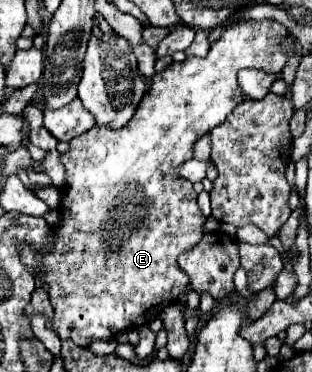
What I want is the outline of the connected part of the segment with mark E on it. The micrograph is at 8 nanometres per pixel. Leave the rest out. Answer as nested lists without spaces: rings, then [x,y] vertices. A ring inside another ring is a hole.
[[[272,19],[236,23],[210,47],[206,57],[188,57],[184,63],[174,63],[168,71],[156,73],[132,121],[122,129],[94,125],[70,141],[70,149],[60,155],[60,163],[66,169],[66,183],[60,201],[60,223],[52,229],[50,243],[40,251],[40,247],[28,241],[16,241],[26,269],[50,285],[48,295],[54,309],[52,331],[62,341],[70,339],[78,347],[90,347],[94,339],[116,339],[126,329],[148,325],[152,321],[152,309],[158,313],[180,301],[188,291],[190,279],[180,271],[176,259],[200,243],[206,217],[198,209],[192,183],[178,177],[176,169],[192,159],[194,143],[218,127],[246,99],[236,81],[240,69],[254,67],[268,73],[282,73],[288,57],[280,49],[280,43],[286,35],[288,29]]]

